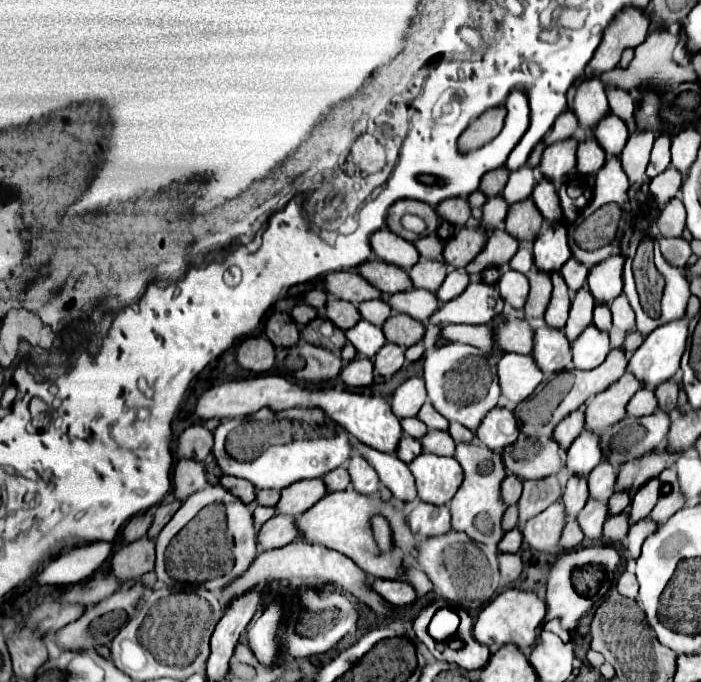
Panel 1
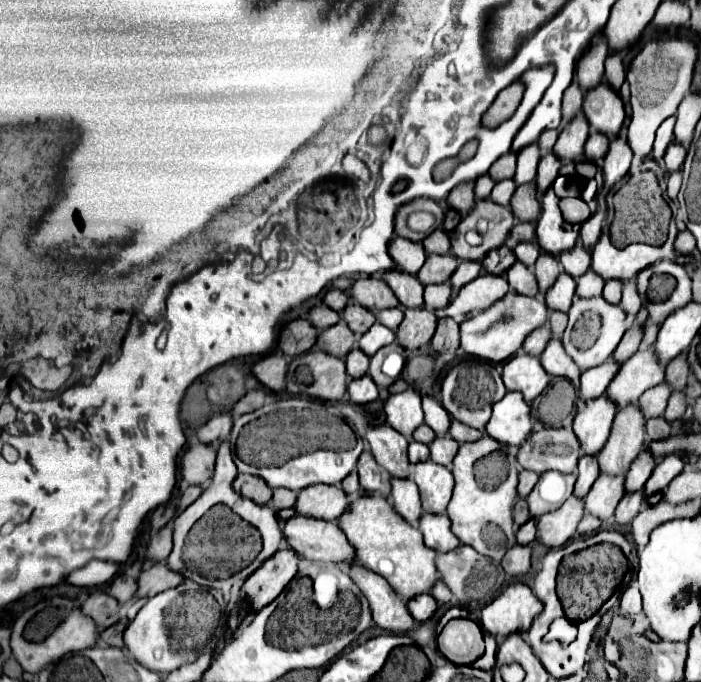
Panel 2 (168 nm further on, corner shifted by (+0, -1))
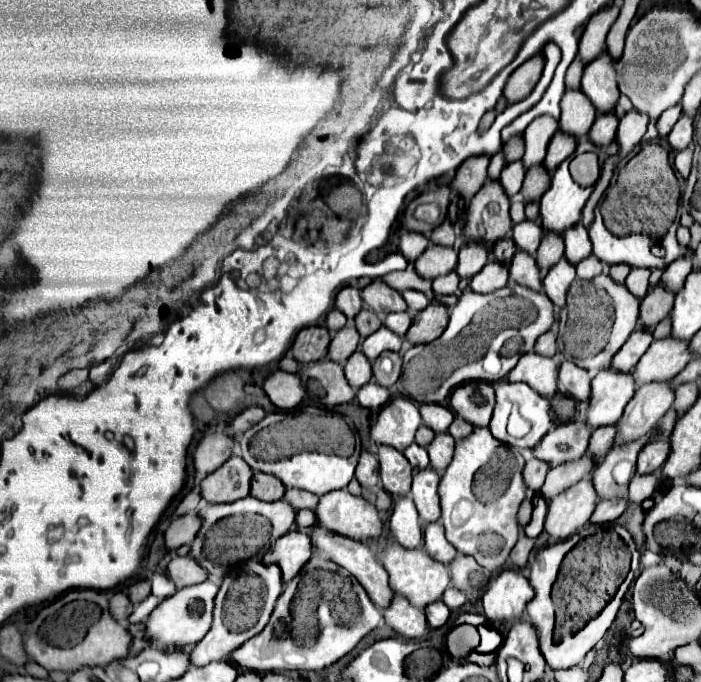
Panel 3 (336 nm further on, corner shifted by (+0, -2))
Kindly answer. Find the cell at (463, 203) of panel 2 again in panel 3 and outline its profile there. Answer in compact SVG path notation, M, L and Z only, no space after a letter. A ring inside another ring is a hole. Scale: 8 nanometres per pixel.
M476 156L472 160L466 160L458 168L458 172L456 172L450 188L468 202L484 186L488 162L490 162L488 156Z

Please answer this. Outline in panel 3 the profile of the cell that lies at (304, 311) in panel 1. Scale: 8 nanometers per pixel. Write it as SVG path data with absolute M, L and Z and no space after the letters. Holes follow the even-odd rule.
M330 310L328 312L328 316L326 316L326 328L330 330L330 332L338 332L340 328L344 328L346 326L346 316L340 312L340 310Z

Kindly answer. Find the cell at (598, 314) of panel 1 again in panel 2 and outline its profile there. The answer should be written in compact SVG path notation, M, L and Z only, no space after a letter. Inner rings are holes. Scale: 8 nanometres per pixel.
M606 281L606 287L604 287L604 299L606 301L612 301L612 303L620 303L620 297L622 297L622 281Z

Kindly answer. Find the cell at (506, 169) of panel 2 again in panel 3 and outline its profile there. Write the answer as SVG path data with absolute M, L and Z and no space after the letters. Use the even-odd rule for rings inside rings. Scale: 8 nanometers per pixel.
M518 136L512 138L512 140L508 140L508 142L502 146L502 154L504 154L506 164L512 164L512 162L520 160L522 154L524 154L524 140L518 138Z

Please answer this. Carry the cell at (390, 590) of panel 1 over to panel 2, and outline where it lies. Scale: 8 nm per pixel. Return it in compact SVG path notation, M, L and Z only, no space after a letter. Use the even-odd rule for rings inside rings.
M418 595L408 603L408 609L416 621L426 621L438 609L438 603L432 595Z

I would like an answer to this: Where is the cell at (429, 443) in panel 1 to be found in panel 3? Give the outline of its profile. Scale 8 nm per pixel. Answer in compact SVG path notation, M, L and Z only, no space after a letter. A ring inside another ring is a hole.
M448 432L444 434L436 434L436 438L432 440L432 444L426 446L428 450L428 456L430 456L430 466L438 472L438 474L444 474L448 464L452 462L452 456L454 456L454 440Z

